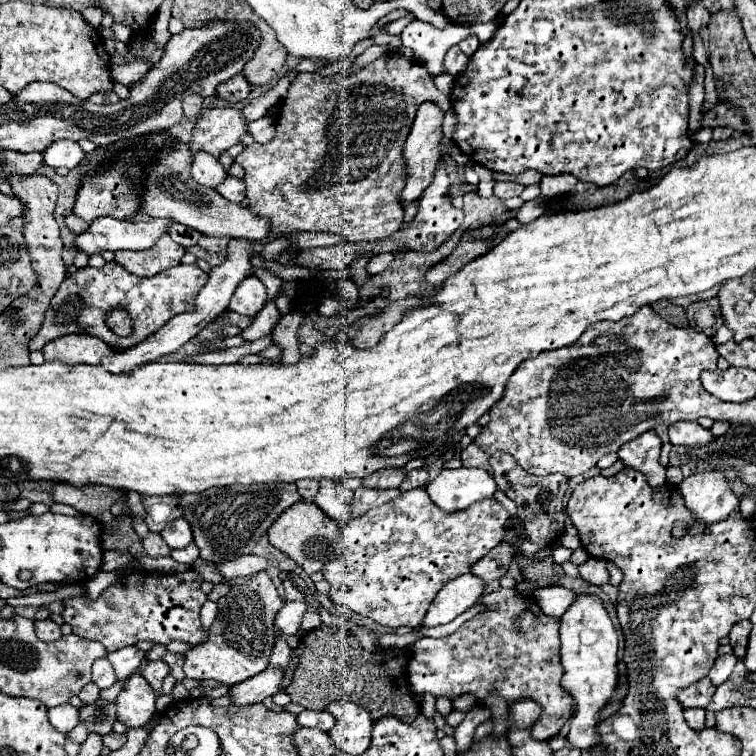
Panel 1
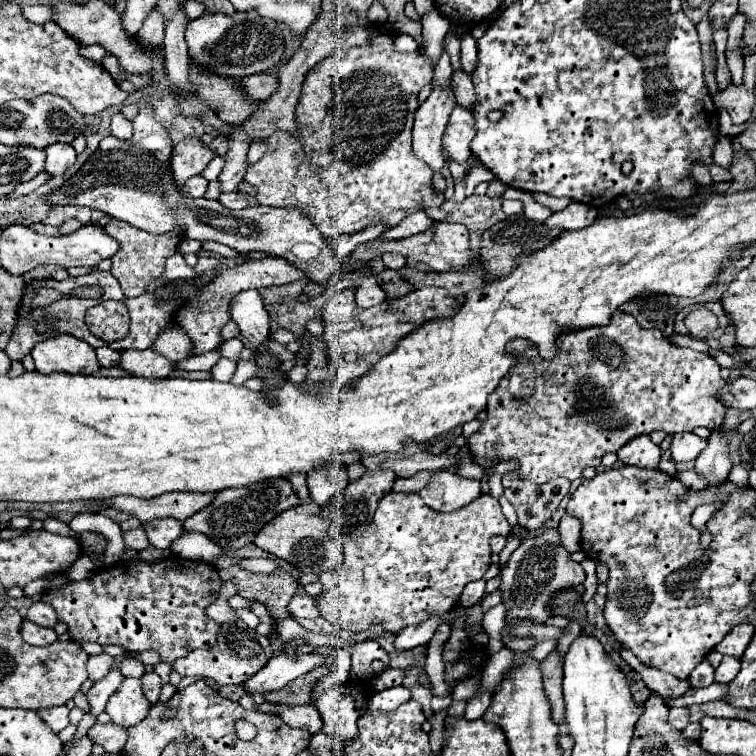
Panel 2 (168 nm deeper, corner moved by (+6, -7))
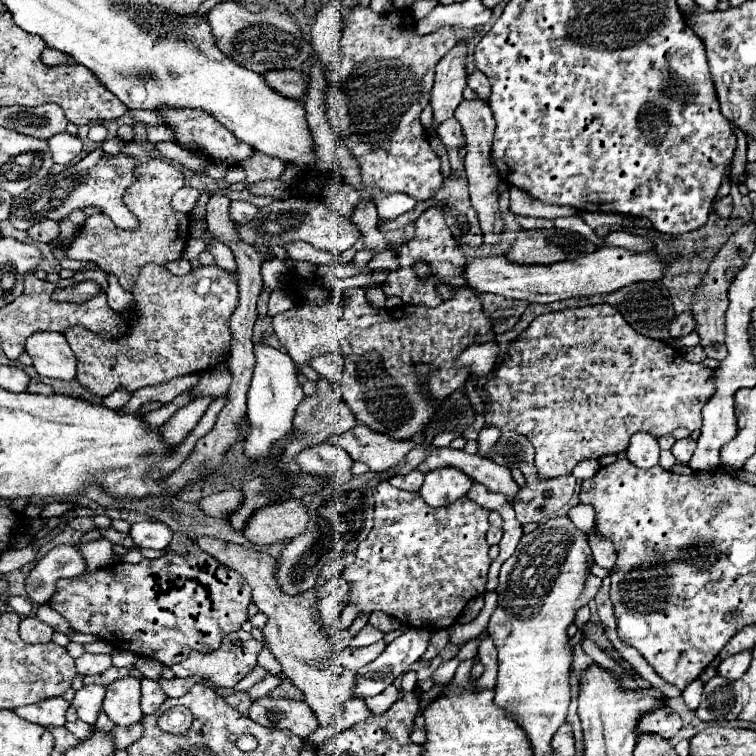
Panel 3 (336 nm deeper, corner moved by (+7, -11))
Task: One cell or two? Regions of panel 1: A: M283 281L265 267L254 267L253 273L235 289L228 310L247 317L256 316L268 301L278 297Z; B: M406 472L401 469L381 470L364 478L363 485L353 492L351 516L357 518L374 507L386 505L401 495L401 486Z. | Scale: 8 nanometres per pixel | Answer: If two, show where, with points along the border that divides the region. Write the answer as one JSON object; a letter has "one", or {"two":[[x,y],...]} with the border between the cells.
{"A":{"two":[[253,272],[264,285],[267,301]]},"B":{"two":[[364,483],[371,488],[397,488]]}}

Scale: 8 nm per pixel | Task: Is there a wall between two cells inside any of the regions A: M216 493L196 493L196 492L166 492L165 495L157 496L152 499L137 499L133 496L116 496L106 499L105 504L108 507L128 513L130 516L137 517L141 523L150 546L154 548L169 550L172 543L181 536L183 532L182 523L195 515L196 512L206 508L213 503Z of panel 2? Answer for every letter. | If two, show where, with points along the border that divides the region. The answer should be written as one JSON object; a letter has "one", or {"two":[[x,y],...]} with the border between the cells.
{"A":{"two":[[181,523],[170,517],[162,517],[150,519],[142,524]]}}

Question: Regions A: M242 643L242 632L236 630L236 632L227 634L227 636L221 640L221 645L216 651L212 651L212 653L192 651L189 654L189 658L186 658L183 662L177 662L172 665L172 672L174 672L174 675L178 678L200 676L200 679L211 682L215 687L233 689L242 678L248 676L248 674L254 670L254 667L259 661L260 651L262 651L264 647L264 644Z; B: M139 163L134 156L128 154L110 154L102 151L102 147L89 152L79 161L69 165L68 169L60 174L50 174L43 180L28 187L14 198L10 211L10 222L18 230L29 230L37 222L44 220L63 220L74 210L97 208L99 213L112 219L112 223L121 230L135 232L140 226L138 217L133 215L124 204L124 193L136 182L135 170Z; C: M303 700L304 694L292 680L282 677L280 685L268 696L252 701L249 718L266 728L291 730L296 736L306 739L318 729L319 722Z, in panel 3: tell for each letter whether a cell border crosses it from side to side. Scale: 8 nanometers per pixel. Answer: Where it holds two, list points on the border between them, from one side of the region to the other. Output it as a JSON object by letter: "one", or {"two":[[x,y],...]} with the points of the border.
{"A":"one","B":"one","C":{"two":[[268,695],[274,698],[285,697],[302,701]]}}

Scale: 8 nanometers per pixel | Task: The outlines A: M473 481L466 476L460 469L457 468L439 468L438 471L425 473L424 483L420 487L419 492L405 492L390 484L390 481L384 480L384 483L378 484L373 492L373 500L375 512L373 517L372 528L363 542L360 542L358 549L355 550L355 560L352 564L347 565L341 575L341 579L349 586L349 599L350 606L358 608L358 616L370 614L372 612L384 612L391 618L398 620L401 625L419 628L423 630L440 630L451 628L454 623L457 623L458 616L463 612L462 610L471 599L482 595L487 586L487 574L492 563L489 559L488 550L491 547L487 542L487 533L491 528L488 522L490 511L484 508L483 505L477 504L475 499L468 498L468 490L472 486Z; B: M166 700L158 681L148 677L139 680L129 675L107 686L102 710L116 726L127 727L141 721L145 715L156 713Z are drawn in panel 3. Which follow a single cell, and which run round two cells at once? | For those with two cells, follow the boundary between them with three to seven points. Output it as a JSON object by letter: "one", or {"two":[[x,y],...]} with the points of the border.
{"A":{"two":[[419,492],[419,495],[434,507],[446,506],[467,495]]},"B":{"two":[[141,680],[140,706],[144,715]]}}

